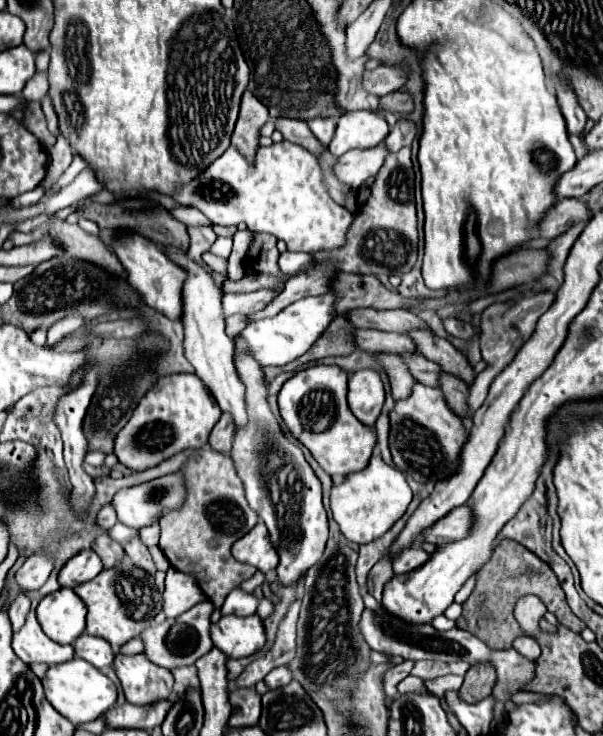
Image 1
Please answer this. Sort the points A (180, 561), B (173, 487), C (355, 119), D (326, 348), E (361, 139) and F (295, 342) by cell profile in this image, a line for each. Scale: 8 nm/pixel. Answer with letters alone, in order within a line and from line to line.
A
B
C E
D
F

